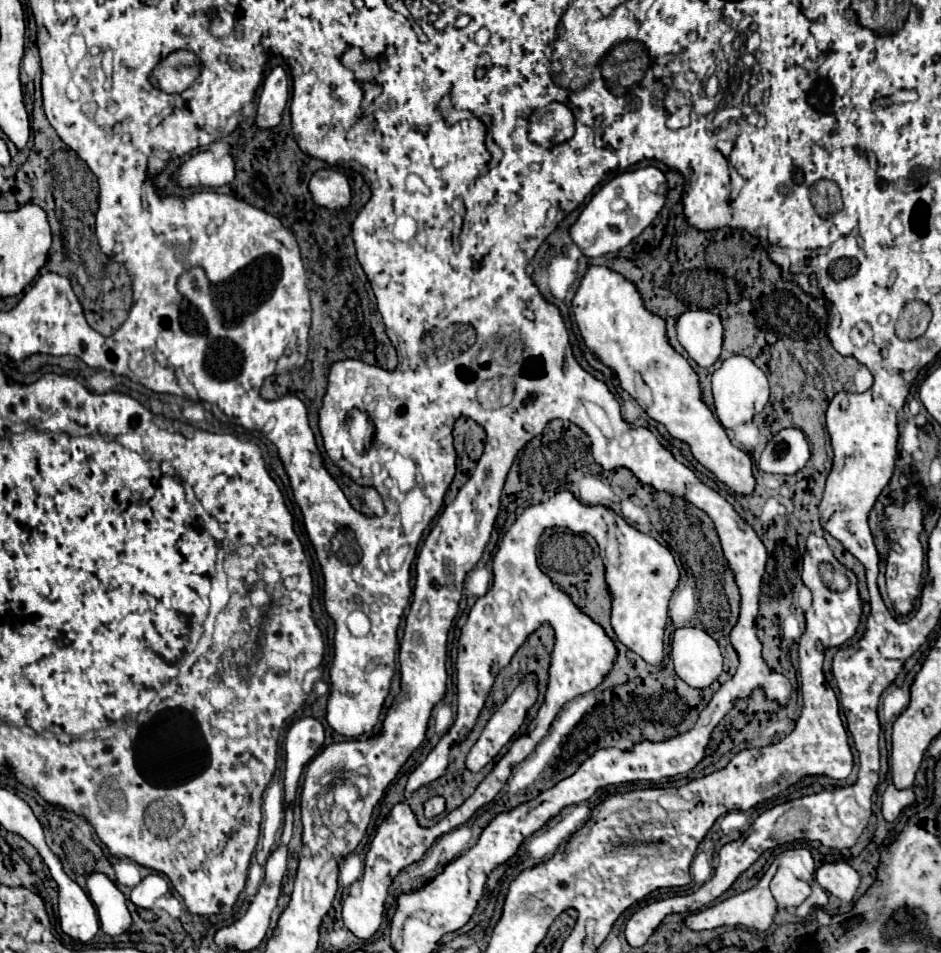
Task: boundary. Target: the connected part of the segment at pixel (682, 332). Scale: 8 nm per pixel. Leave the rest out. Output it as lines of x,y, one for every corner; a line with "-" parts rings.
690,310
678,318
678,342
702,368
710,368
720,356
723,326
719,316
704,310

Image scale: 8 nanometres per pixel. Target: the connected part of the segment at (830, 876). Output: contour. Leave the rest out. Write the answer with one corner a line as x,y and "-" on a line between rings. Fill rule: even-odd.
836,858
834,862
824,862
816,870
816,880
824,890
828,890
830,894
838,896
844,902
852,902
860,886
860,874
844,858

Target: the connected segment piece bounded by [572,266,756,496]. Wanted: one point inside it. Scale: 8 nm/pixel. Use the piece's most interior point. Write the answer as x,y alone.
615,326

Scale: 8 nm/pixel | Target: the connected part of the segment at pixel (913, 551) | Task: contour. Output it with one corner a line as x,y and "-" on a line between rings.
906,548
906,550
890,550
886,564
886,584
888,596
894,604
894,610
906,616
914,608
914,600
918,596
920,578
922,578
922,548

